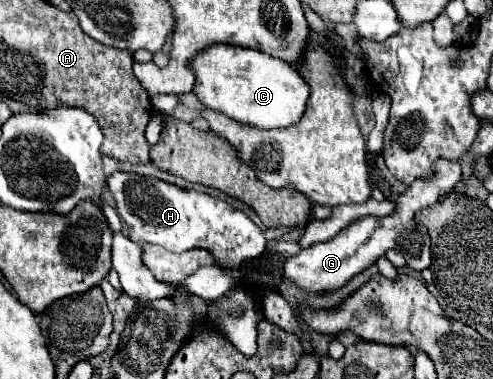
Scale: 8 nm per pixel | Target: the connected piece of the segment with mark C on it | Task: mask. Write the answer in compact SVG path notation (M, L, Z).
M213 45L195 57L191 67L197 75L193 93L207 107L221 111L239 123L255 125L261 129L295 125L303 117L307 99L311 95L309 85L293 65L257 49Z

